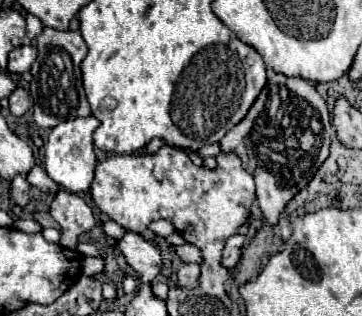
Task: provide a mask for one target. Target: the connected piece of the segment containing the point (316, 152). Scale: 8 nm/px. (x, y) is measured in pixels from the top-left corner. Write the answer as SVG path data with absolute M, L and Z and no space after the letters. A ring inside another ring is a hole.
M268 69L266 87L248 115L222 137L220 149L222 153L236 153L242 159L242 165L256 181L256 199L266 223L276 225L284 207L310 183L318 167L326 161L330 137L328 107L312 83ZM260 141L264 141L264 145Z

